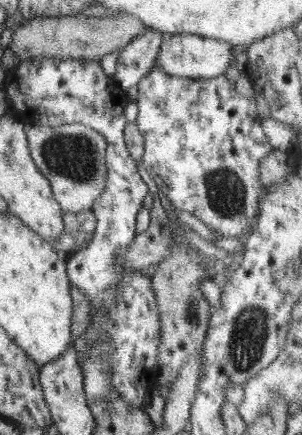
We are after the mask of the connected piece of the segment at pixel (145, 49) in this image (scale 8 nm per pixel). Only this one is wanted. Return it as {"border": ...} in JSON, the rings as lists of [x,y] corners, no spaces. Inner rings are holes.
{"border":[[[146,28],[144,33],[133,38],[131,43],[120,51],[120,61],[113,79],[123,91],[138,84],[152,70],[163,36],[165,35],[158,29]]]}

